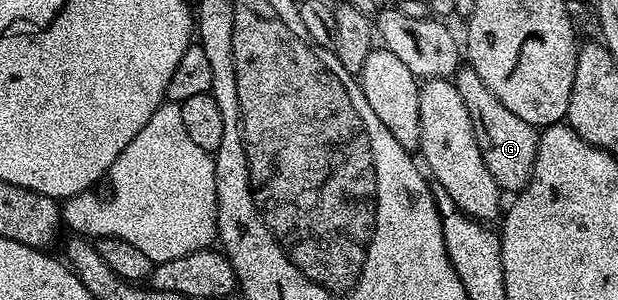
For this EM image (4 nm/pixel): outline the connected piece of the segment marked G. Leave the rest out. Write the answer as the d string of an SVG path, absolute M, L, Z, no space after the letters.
M470 67L455 70L453 80L457 91L461 91L461 99L465 99L465 107L469 107L469 119L473 123L473 135L477 139L477 147L481 151L481 159L485 159L485 167L489 167L489 175L498 183L500 190L514 195L524 189L531 180L531 172L535 166L535 156L539 146L539 133L536 126L525 123L497 95L485 87L481 75Z

